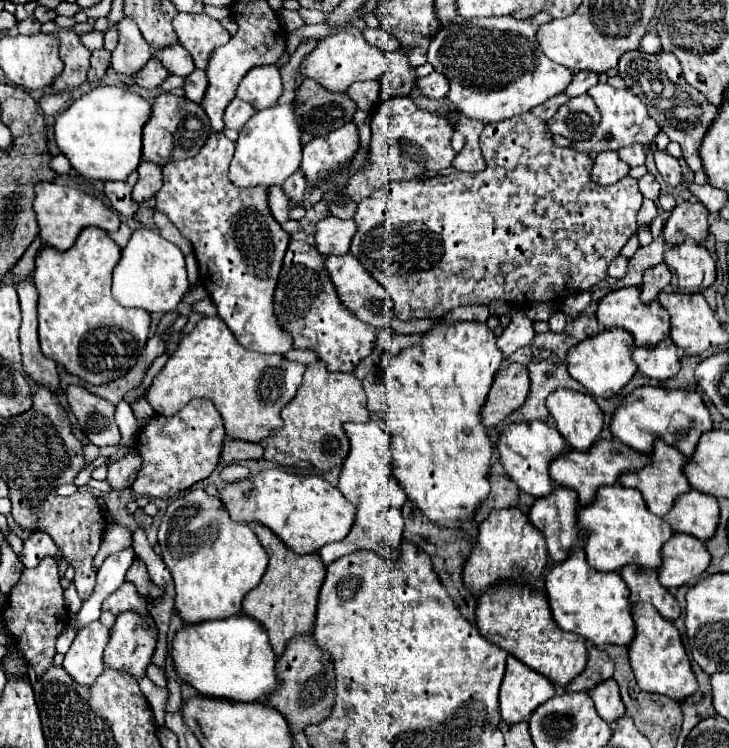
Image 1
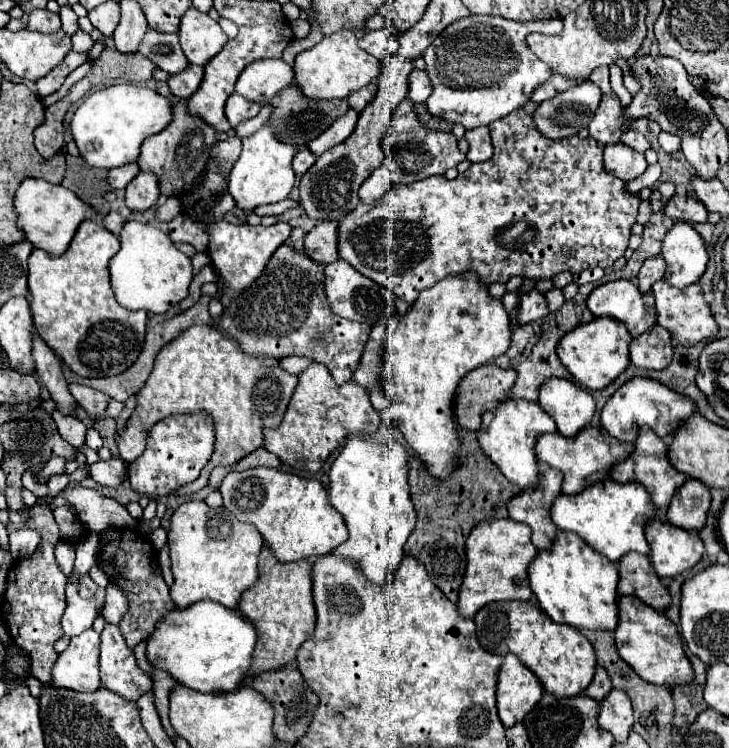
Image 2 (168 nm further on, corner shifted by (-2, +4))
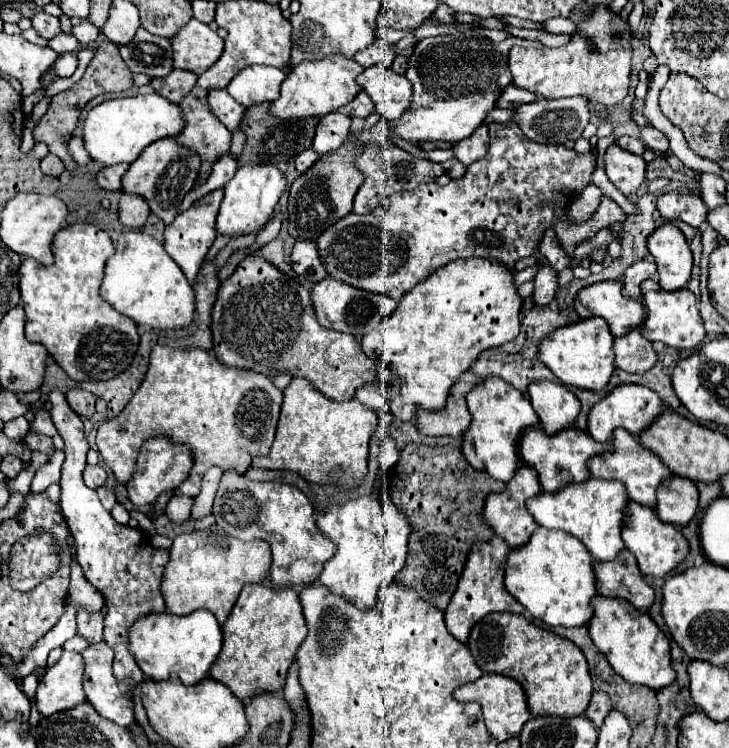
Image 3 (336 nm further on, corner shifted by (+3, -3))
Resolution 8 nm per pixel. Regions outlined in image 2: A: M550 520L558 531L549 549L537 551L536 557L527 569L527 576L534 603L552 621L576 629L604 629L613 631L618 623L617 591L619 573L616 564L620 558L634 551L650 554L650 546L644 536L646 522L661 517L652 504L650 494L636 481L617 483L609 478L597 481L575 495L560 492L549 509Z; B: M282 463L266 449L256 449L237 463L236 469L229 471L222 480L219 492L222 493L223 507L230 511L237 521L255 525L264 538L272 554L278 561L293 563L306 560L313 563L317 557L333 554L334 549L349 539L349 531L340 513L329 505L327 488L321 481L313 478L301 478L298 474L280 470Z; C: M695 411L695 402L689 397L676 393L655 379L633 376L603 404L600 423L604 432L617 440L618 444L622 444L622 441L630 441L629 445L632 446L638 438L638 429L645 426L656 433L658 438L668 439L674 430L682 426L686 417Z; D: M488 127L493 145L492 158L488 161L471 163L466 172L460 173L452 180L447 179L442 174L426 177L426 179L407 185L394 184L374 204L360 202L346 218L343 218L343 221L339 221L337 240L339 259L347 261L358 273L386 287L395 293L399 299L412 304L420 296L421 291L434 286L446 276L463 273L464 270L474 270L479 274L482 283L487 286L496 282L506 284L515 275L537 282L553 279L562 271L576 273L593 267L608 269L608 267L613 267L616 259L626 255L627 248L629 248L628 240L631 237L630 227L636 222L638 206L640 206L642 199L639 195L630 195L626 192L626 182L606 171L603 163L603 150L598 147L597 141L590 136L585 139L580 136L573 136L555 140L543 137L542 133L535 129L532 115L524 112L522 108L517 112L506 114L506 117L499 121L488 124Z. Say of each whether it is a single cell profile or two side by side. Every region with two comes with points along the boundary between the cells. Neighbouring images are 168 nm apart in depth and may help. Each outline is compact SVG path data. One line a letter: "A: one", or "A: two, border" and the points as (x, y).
A: two, border (558, 530), (564, 529), (575, 532), (592, 548), (615, 564)
B: two, border (236, 469), (240, 471), (255, 466), (265, 466), (279, 470)
C: one
D: one

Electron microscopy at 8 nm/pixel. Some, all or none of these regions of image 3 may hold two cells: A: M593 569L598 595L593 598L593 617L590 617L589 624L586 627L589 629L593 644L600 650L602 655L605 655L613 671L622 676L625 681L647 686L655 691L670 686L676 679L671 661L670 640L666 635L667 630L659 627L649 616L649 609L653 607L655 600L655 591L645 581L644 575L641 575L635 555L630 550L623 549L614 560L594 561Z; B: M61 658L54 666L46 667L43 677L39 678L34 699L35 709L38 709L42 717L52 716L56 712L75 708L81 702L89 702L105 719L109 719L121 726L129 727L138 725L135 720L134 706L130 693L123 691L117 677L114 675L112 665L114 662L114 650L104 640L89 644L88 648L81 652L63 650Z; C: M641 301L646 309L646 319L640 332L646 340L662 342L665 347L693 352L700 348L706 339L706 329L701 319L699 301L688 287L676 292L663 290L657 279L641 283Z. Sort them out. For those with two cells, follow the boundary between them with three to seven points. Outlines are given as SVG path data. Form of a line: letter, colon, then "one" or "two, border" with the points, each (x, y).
A: two, border (598, 595), (626, 599), (639, 610), (648, 613)
B: two, border (82, 653), (81, 657), (84, 660), (83, 689), (86, 700)
C: one

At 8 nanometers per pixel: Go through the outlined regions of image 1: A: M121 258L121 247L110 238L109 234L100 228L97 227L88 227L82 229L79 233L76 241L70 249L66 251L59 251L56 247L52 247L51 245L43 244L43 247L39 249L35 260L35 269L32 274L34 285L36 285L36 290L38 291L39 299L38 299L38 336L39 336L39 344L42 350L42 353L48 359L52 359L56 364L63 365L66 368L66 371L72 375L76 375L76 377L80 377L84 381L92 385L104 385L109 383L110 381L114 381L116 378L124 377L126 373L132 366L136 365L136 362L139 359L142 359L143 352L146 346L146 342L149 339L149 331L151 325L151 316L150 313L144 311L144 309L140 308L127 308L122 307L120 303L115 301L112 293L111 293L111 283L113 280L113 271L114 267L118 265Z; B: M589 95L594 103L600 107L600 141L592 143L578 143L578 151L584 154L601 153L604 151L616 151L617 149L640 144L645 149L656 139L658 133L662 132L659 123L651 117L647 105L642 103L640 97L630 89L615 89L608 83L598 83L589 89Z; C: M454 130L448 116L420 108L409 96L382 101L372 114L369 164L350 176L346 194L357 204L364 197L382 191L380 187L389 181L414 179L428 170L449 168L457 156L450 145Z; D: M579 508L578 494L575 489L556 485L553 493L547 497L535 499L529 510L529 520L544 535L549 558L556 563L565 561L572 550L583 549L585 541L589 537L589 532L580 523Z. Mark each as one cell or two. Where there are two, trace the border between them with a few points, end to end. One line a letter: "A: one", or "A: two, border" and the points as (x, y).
A: one
B: one
C: one
D: one

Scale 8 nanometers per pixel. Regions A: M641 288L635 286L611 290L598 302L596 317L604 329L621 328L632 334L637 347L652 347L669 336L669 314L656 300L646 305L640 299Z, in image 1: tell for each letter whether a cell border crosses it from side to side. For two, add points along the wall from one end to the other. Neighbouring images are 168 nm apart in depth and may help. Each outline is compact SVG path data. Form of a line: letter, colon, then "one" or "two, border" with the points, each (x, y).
A: one

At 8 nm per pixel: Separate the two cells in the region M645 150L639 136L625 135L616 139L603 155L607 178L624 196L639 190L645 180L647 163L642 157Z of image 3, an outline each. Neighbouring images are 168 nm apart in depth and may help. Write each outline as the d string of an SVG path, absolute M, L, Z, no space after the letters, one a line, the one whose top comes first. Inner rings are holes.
M625 135L616 139L617 146L624 148L627 152L642 156L646 147L639 136Z
M615 143L607 148L603 160L607 178L624 196L639 190L645 180L647 167L642 156L627 152Z

